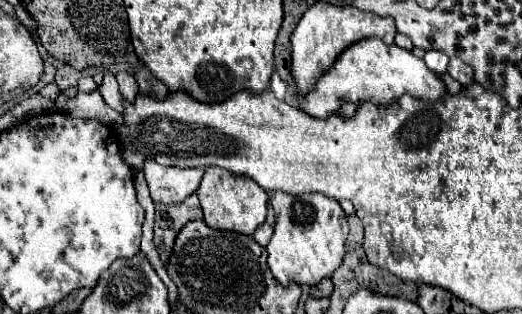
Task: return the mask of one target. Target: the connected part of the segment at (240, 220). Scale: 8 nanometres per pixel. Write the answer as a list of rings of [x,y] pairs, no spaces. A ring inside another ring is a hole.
[[[208,167],[204,171],[202,183],[200,183],[196,195],[200,197],[200,203],[202,203],[204,221],[212,229],[238,231],[244,235],[252,235],[256,231],[256,227],[264,223],[266,213],[268,213],[268,209],[266,209],[268,193],[258,183],[252,183],[252,179],[248,179],[248,177],[228,175],[220,167]]]

